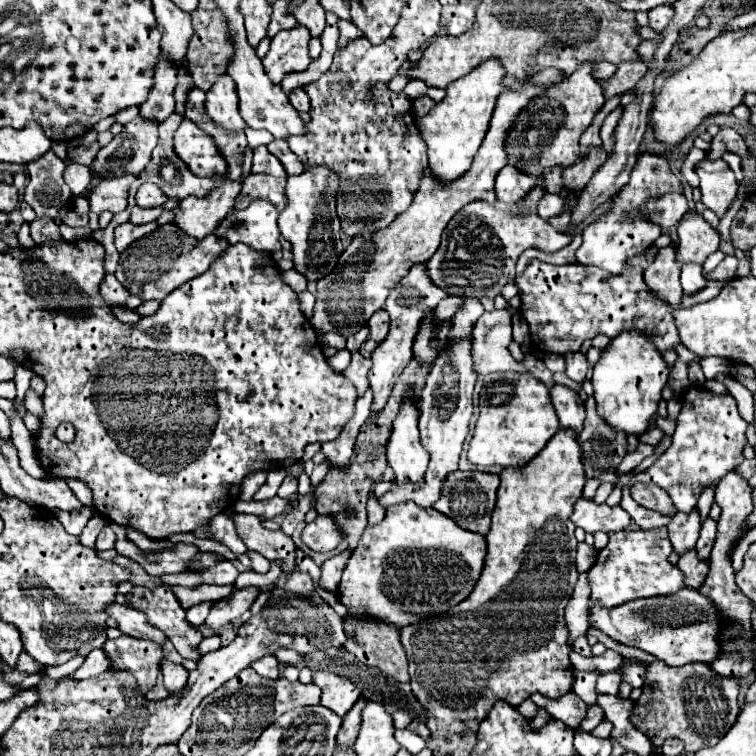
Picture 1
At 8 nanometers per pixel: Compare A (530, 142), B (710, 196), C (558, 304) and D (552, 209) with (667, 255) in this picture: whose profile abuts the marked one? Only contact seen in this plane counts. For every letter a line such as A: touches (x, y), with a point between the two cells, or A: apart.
A: apart
B: apart
C: touches (653, 294)
D: apart

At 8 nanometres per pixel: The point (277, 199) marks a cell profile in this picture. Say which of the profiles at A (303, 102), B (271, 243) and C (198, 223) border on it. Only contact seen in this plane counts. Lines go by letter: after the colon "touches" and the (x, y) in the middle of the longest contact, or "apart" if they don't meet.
A: apart
B: touches (261, 199)
C: touches (238, 193)

